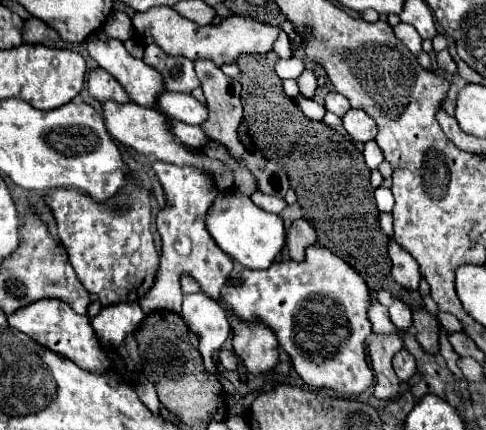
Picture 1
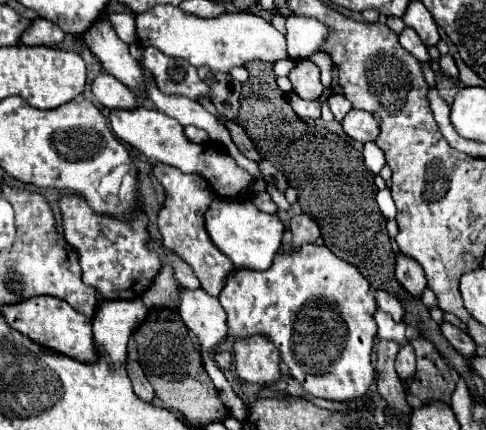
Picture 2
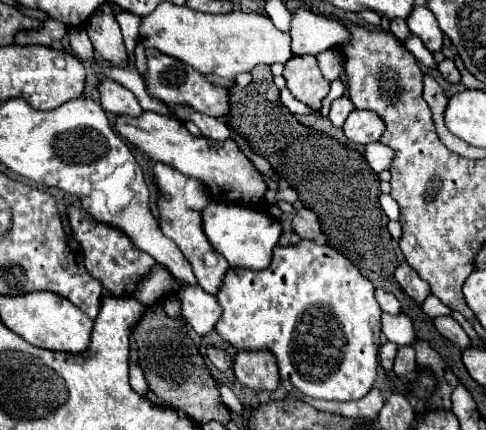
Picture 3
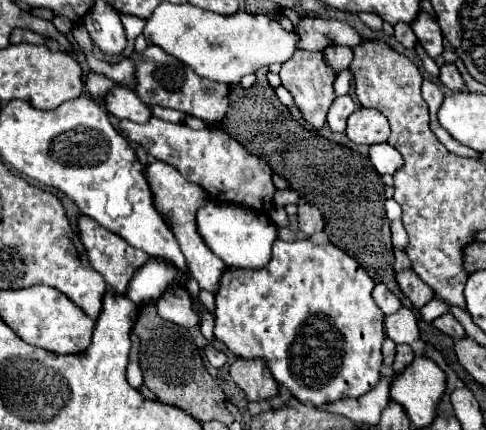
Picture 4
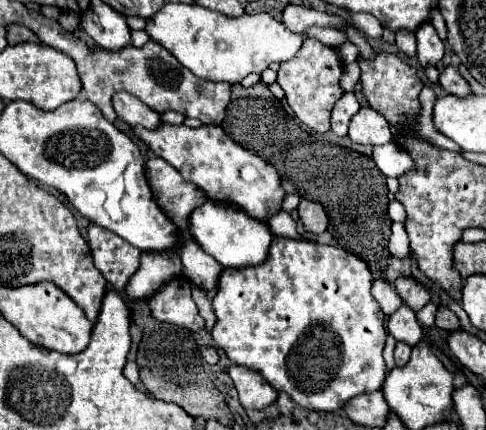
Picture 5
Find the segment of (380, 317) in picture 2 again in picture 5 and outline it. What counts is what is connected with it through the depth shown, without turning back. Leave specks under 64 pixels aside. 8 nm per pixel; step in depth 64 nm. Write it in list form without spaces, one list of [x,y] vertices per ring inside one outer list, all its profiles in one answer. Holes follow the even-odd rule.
[[[402,306],[398,308],[390,318],[388,318],[388,332],[398,340],[414,346],[422,338],[422,326],[416,320],[416,314],[408,308]]]

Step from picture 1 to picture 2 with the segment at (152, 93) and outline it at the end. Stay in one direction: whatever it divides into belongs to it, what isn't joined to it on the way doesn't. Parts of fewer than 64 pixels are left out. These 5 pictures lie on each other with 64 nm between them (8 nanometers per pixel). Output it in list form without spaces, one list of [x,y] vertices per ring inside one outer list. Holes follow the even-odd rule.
[[[104,12],[84,34],[90,52],[102,62],[104,70],[126,84],[134,94],[144,90],[142,66],[128,52],[128,46],[116,36],[108,12]]]

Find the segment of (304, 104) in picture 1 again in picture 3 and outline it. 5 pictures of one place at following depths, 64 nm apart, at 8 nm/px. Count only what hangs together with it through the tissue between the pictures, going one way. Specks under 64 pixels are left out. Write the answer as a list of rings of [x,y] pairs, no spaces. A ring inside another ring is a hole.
[[[282,88],[280,90],[280,100],[282,100],[282,104],[292,112],[292,114],[308,114],[308,108],[304,108],[304,104],[300,104],[290,92],[288,92],[288,88]]]

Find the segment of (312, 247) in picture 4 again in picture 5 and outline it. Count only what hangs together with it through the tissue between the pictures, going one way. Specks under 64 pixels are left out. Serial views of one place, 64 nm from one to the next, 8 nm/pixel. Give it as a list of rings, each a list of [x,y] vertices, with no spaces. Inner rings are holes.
[[[274,236],[272,244],[270,244],[268,258],[262,264],[246,266],[246,268],[228,268],[228,270],[222,272],[218,292],[212,300],[212,308],[214,308],[214,314],[216,314],[216,324],[214,324],[210,334],[216,342],[216,346],[220,346],[224,350],[224,354],[234,364],[240,364],[248,370],[254,370],[254,372],[262,374],[262,378],[268,384],[272,384],[272,388],[276,392],[286,392],[302,408],[308,408],[308,410],[314,410],[314,412],[340,412],[340,410],[344,410],[344,406],[354,396],[380,390],[380,386],[386,378],[386,364],[384,364],[384,358],[382,358],[384,338],[386,338],[386,328],[384,328],[384,318],[386,316],[380,310],[378,302],[372,298],[370,284],[372,284],[372,274],[370,274],[368,266],[364,264],[364,260],[360,260],[358,256],[354,256],[352,252],[348,252],[344,248],[322,246],[322,244],[312,242],[312,240],[292,240],[292,238],[284,238],[284,236]]]

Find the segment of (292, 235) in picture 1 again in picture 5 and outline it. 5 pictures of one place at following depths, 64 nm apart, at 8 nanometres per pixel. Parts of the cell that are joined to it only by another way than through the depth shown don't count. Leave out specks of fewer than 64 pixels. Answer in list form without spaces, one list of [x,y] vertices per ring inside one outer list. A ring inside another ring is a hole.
[[[302,198],[300,206],[298,206],[298,216],[300,216],[306,232],[320,234],[328,228],[328,214],[320,202]]]

